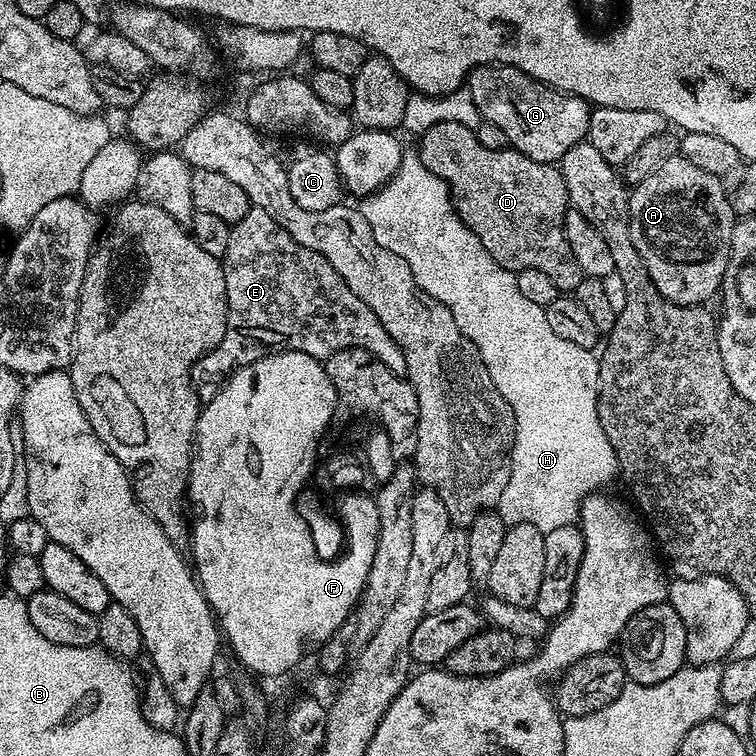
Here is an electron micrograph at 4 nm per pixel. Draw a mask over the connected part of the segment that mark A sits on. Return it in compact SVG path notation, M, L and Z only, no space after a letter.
M679 155L670 158L655 174L638 182L628 198L628 233L638 250L638 258L646 266L646 274L654 282L658 294L675 304L707 305L708 299L721 291L720 283L732 260L732 226L734 213L721 177L698 170Z

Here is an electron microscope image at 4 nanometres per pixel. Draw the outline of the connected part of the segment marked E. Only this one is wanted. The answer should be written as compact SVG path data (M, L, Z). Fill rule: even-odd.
M249 207L246 218L231 225L230 246L226 246L223 258L224 277L226 278L226 298L228 299L228 325L222 342L213 352L207 352L197 364L192 367L192 379L198 385L198 395L201 401L207 402L218 391L218 379L227 378L238 368L253 364L258 358L268 356L272 352L305 352L323 361L333 356L343 348L361 348L369 352L378 362L385 364L394 374L407 377L406 358L402 358L402 350L390 334L386 334L386 326L378 322L374 310L346 286L346 282L330 266L322 254L314 250L306 250L266 210Z

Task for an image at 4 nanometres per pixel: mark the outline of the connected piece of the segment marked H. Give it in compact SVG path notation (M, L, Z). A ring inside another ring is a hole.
M404 154L397 172L363 202L362 211L366 222L370 222L374 242L386 246L386 250L405 260L420 289L430 294L430 298L442 302L442 306L454 314L458 330L474 342L498 394L502 394L510 410L514 410L516 437L512 447L510 482L506 482L506 490L502 490L498 505L501 518L509 526L529 524L538 526L538 530L545 533L567 524L575 525L584 499L607 489L607 484L618 476L614 446L610 446L610 438L606 438L606 430L602 430L598 418L600 361L597 353L591 348L574 346L574 342L566 342L566 338L550 330L545 308L524 297L522 290L518 290L515 275L490 258L482 242L478 242L476 235L461 222L448 194L448 184L435 176L420 161L419 155Z

